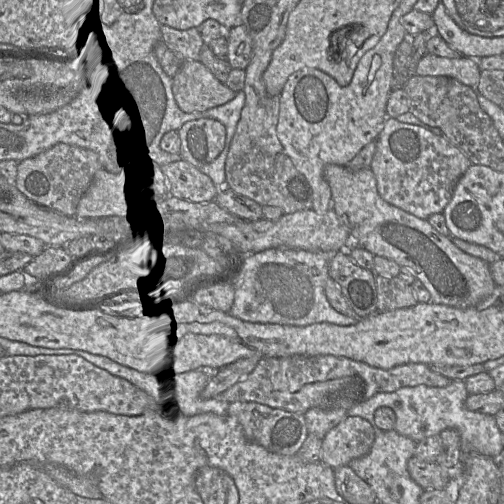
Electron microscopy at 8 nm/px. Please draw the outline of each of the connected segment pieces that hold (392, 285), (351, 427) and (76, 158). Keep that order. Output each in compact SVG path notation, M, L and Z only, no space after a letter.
M375 276L377 288L377 311L387 312L407 308L418 303L412 286L399 276Z
M348 416L329 430L322 440L320 461L336 469L366 455L374 442L372 424L358 416Z
M59 143L46 151L18 162L14 186L34 204L64 216L75 216L77 205L90 186L95 173L101 169L98 155L85 148Z

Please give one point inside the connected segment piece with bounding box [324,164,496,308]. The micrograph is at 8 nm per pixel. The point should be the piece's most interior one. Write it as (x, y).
(452, 277)

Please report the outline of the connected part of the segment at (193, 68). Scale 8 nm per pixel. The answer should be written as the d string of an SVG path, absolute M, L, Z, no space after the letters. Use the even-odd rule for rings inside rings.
M182 61L172 78L172 91L185 113L205 111L235 98L236 92L220 82L200 61Z

